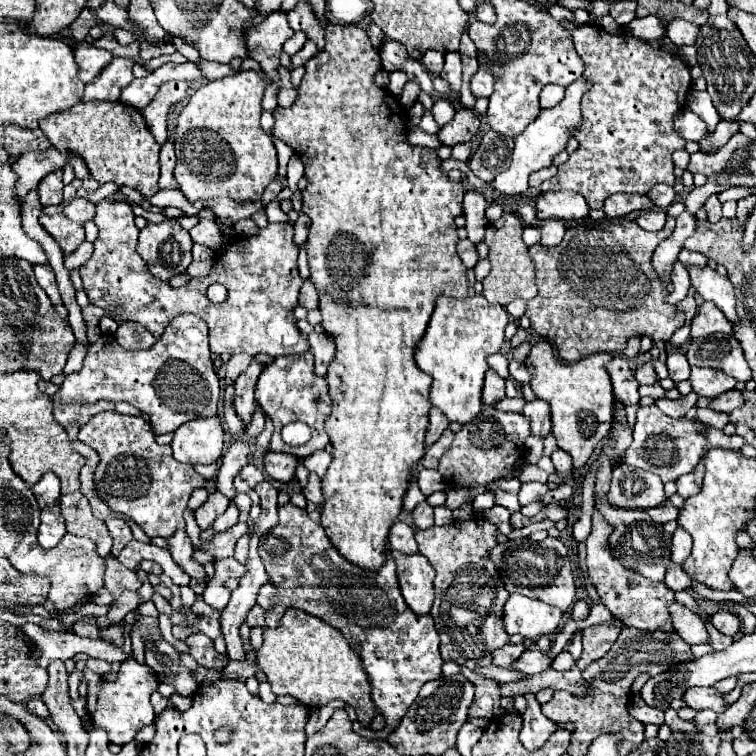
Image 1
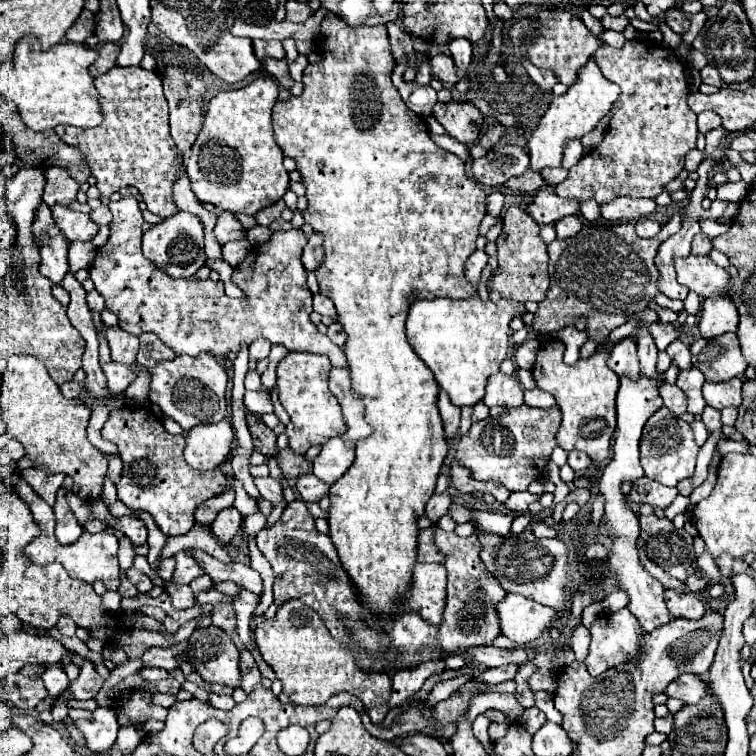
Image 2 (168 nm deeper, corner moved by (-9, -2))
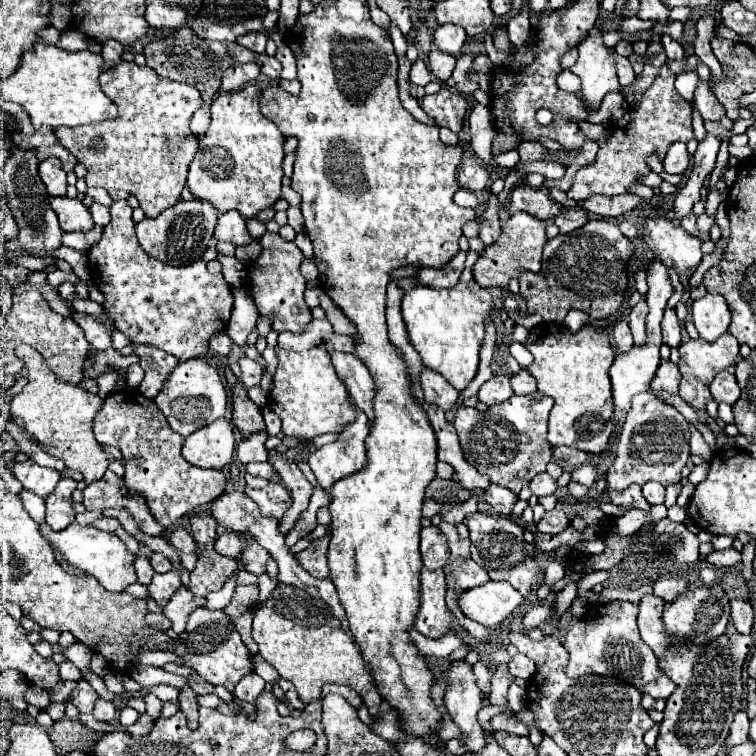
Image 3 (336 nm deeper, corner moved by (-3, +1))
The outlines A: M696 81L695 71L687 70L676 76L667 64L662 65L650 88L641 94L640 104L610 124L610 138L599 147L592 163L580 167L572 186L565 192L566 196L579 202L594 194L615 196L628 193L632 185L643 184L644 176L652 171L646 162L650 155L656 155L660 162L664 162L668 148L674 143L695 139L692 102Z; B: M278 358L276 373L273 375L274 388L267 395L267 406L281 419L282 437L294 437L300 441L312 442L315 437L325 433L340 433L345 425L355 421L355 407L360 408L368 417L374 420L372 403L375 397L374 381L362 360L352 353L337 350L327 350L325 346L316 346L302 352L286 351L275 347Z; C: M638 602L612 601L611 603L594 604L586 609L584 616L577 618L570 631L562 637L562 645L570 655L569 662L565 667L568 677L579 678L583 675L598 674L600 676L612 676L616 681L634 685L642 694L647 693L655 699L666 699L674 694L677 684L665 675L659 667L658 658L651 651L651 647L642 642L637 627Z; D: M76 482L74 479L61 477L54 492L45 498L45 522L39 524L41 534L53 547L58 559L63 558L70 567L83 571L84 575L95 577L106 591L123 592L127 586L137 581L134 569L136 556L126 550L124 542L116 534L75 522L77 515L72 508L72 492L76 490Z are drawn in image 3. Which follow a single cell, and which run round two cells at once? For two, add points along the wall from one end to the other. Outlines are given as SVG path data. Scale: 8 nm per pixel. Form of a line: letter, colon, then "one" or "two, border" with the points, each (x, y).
A: two, border (676, 76), (674, 79), (675, 90), (691, 103)
B: two, border (328, 350), (327, 353), (331, 364), (345, 386), (351, 404), (354, 407)
C: one
D: two, border (45, 522), (56, 531), (62, 530), (74, 522)

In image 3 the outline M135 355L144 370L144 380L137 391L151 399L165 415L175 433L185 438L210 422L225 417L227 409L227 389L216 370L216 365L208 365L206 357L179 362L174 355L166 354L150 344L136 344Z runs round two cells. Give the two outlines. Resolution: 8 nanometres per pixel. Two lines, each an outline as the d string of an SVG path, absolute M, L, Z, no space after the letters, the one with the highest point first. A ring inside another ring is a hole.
M136 344L135 346L134 353L138 356L140 367L145 374L137 391L154 401L166 379L172 374L172 370L178 366L179 359L150 344Z
M203 357L179 362L154 400L172 430L183 438L201 427L206 427L210 422L225 417L227 389L216 370L216 365L208 365L206 360L206 357Z

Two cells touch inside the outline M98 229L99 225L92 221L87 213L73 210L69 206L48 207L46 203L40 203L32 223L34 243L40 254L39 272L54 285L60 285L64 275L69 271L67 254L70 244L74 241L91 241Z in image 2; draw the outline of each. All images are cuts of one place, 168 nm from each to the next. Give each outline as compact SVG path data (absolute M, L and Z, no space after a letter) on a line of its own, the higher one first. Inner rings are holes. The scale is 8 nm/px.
M46 203L36 208L32 230L40 254L39 272L54 285L60 285L69 271L67 254L71 242L59 230Z
M61 205L50 207L50 211L59 230L71 243L74 241L91 241L98 233L99 225L92 221L87 213Z

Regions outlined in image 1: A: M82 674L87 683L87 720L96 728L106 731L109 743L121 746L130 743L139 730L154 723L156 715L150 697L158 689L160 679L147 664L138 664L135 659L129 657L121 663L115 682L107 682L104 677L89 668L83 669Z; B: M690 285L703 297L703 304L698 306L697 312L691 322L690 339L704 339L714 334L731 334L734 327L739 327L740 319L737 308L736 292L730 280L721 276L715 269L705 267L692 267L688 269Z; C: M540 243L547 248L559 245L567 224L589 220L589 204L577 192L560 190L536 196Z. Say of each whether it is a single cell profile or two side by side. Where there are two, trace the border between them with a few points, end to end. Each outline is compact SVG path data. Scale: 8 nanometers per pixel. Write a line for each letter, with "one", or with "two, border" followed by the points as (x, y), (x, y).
A: one
B: two, border (704, 301), (711, 302), (734, 326)
C: two, border (539, 222), (548, 218), (558, 218), (567, 223)

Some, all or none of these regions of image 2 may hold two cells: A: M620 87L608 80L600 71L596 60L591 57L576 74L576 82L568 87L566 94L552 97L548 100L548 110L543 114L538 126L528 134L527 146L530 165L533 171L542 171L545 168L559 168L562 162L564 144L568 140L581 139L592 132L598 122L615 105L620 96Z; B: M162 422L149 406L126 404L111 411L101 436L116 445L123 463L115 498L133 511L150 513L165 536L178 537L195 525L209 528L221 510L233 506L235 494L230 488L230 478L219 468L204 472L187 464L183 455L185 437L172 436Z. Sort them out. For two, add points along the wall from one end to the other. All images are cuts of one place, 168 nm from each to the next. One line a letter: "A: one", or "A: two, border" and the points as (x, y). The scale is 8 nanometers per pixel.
A: one
B: two, border (229, 488), (218, 495), (206, 499), (193, 512), (195, 524)

